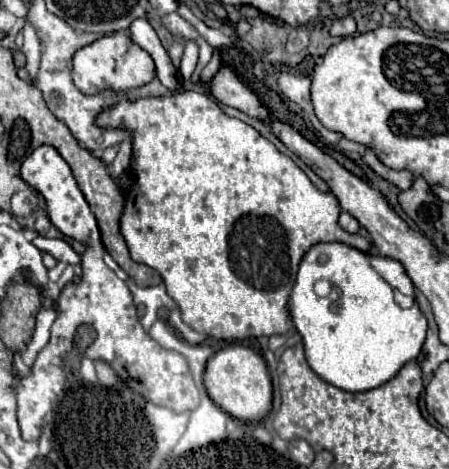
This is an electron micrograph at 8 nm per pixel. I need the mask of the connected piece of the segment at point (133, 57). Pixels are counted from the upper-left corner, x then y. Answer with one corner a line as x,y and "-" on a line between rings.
121,30
121,32
113,32
111,36
101,36
91,44
79,48
73,54
71,78
73,78
73,84
79,88
79,92
87,96
99,94
105,90
125,92
125,90
149,84
155,78
155,64
151,56
141,46
137,46
127,32

